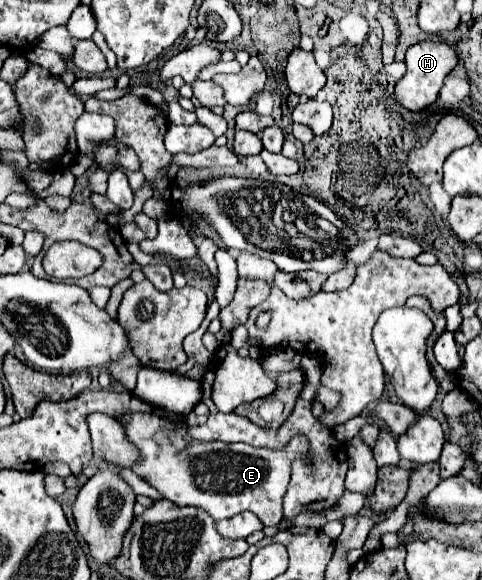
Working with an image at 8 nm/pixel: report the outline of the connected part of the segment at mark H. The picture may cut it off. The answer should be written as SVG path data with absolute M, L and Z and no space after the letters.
M417 42L417 44L413 44L405 54L407 72L395 86L397 102L409 110L423 110L425 106L433 104L437 100L437 94L443 86L445 76L455 68L457 60L459 58L457 58L455 48L445 42Z

